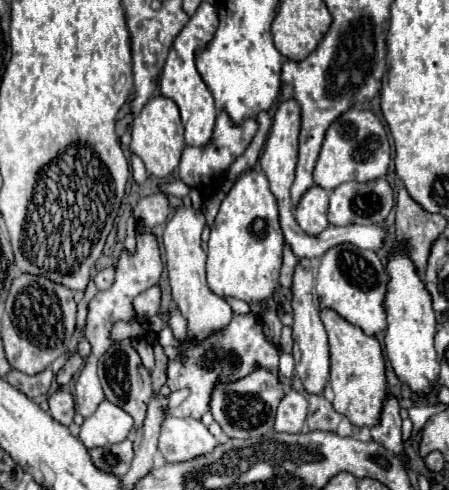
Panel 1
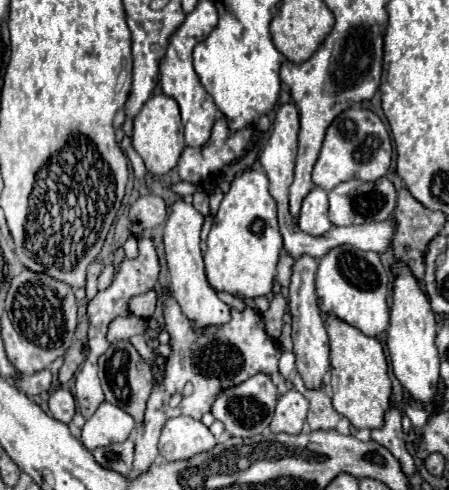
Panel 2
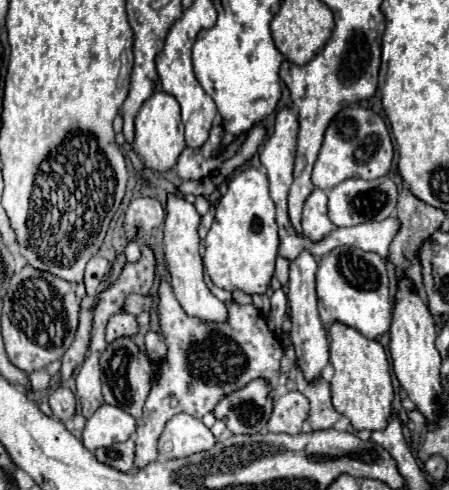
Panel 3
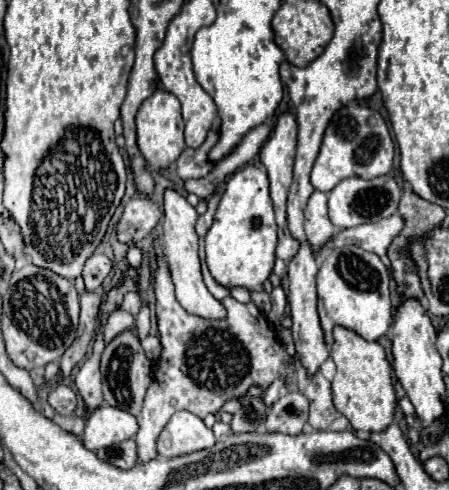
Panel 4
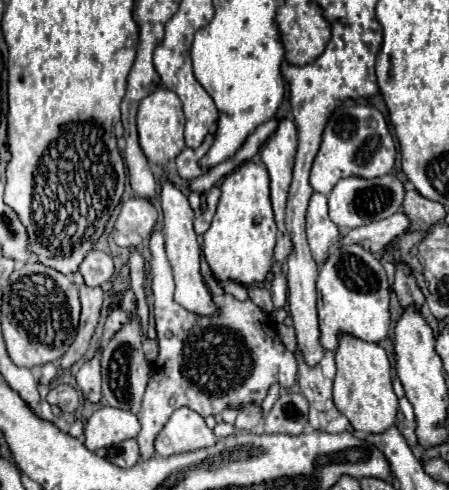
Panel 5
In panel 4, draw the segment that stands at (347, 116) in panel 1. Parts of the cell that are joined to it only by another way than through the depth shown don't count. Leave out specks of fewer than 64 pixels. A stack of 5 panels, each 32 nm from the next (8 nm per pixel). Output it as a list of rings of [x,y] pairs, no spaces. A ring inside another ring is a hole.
[[[342,106],[330,120],[320,154],[312,168],[312,186],[330,192],[340,180],[360,176],[364,180],[378,178],[390,172],[394,160],[394,144],[384,118],[368,106]]]

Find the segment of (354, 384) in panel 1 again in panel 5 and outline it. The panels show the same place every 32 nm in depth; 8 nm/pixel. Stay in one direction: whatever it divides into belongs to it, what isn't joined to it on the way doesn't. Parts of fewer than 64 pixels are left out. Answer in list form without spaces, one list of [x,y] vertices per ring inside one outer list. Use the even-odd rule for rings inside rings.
[[[338,334],[338,348],[334,350],[338,366],[334,378],[334,406],[350,420],[354,430],[380,434],[396,424],[398,398],[392,390],[392,366],[380,344],[364,342],[352,334]]]

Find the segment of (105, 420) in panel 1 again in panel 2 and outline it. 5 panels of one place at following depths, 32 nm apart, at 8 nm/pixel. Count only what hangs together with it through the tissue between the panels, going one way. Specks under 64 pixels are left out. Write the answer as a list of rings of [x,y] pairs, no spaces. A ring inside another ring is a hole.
[[[102,402],[98,410],[82,426],[80,440],[88,450],[94,450],[98,446],[124,442],[132,428],[134,418],[130,414],[126,414],[122,408],[110,402]]]

